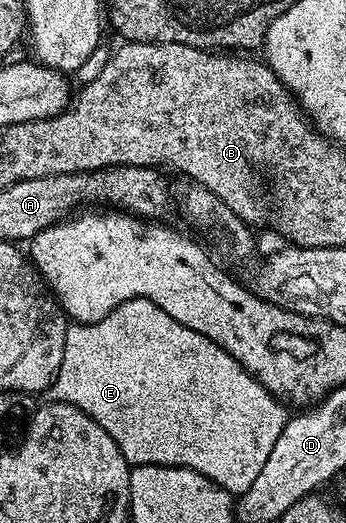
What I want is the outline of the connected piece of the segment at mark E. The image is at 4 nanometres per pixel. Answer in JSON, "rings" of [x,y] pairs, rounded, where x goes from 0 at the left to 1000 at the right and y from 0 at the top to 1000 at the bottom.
{"rings":[[[393,568],[355,577],[321,595],[321,602],[260,621],[202,620],[182,663],[182,694],[171,702],[165,723],[153,727],[147,759],[156,767],[179,767],[228,778],[228,786],[240,786],[254,797],[275,801],[275,809],[286,809],[286,816],[298,816],[298,824],[309,824],[309,832],[321,832],[321,839],[332,839],[355,878],[370,881],[376,891],[503,889],[529,893],[610,916],[633,931],[645,931],[676,946],[708,943],[714,931],[725,931],[725,924],[737,924],[749,901],[760,901],[760,885],[772,885],[772,870],[783,870],[789,837],[812,830],[829,803],[829,788],[824,790],[821,782],[827,776],[789,753],[772,750],[685,688],[668,679],[656,679],[656,671],[645,671],[645,663],[633,663],[575,633],[552,633],[552,625],[529,625],[529,618],[494,610],[494,602],[483,602],[483,595],[471,595],[471,587],[436,579],[419,568]]]}

